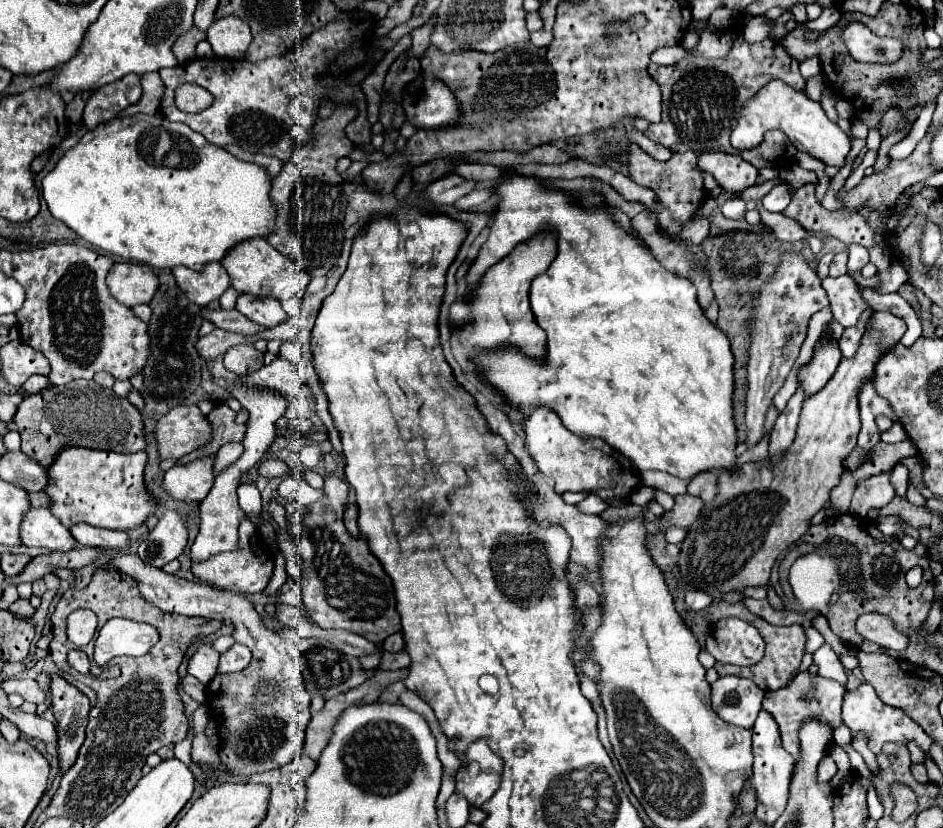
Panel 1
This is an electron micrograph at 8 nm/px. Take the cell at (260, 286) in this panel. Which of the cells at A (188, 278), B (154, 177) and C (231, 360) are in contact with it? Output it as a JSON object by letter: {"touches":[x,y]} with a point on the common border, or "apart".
{"A":{"touches":[226,273]},"B":{"touches":[241,244]},"C":"apart"}

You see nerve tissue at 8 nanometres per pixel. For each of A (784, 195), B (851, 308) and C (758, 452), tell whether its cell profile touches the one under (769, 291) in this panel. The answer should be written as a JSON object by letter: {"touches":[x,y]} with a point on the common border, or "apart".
{"A":"apart","B":{"touches":[826,293]},"C":{"touches":[756,444]}}

